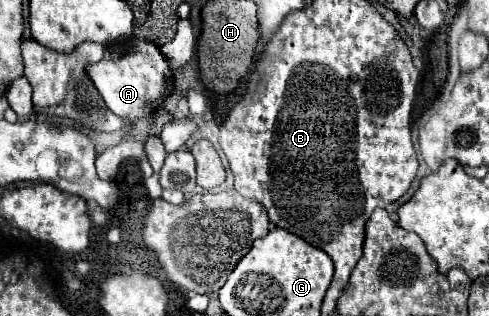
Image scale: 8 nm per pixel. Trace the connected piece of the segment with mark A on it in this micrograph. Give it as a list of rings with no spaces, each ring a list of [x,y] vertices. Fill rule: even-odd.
[[[132,38],[130,40],[130,48],[128,54],[122,56],[118,62],[110,62],[110,60],[100,60],[92,66],[88,66],[88,74],[94,82],[94,86],[98,88],[100,96],[104,98],[106,106],[126,122],[126,136],[120,140],[120,144],[106,148],[98,158],[96,158],[96,170],[98,176],[102,180],[112,180],[116,176],[118,166],[124,160],[142,160],[146,158],[146,140],[150,130],[154,128],[154,120],[156,120],[156,104],[164,102],[170,94],[168,86],[172,84],[170,80],[170,64],[168,60],[162,56],[160,48],[154,42],[148,40],[138,40]]]

